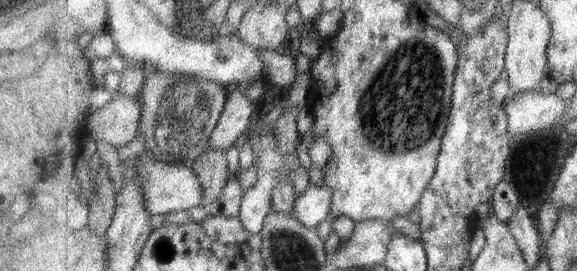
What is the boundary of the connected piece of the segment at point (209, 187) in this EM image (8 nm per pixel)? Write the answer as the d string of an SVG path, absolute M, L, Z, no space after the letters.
M209 148L194 159L194 162L196 174L204 188L202 206L208 209L218 200L222 190L232 178L230 167L228 167L228 151L227 149Z

